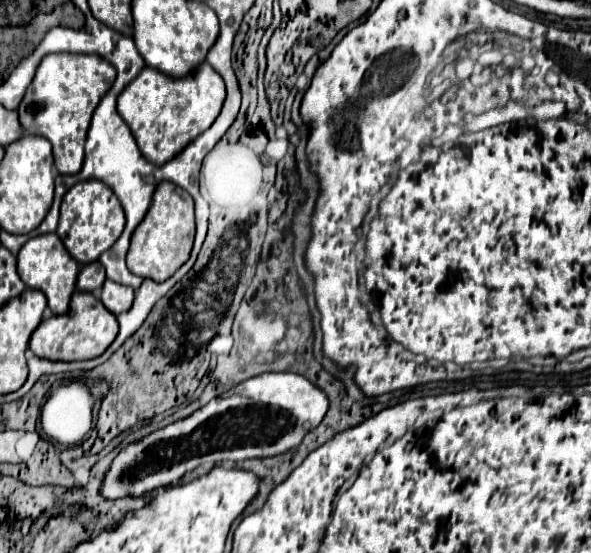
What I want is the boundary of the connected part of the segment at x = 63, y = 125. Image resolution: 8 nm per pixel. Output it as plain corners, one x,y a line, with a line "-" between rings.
50,53
40,61
30,87
20,101
18,115
24,131
42,135
52,143
54,165
64,175
80,171
84,161
84,143
90,127
92,113
106,91
112,87
116,71
106,59
98,55

